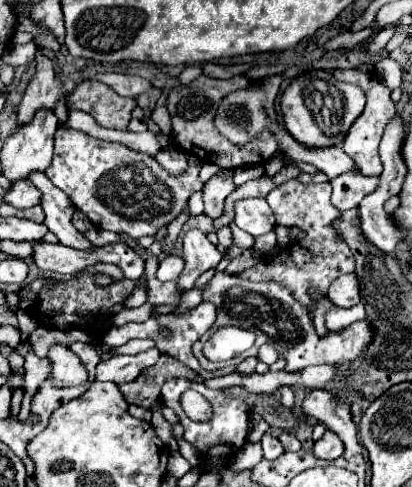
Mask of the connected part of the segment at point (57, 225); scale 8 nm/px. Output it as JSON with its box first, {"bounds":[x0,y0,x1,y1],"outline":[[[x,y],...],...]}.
{"bounds":[29,171,91,249],"outline":[[[33,171],[29,175],[29,181],[41,191],[41,207],[45,211],[45,225],[51,233],[57,235],[59,243],[73,247],[73,249],[91,249],[91,243],[71,225],[71,217],[75,207],[71,205],[69,197],[51,183],[51,179],[41,173]]]}

